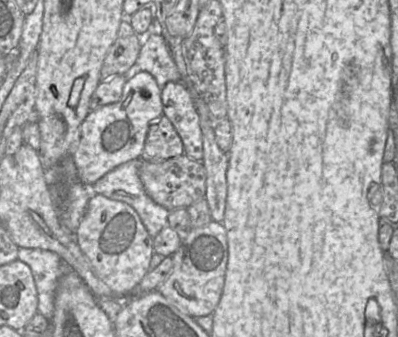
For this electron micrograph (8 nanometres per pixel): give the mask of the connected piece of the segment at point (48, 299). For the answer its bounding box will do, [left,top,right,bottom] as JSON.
[17,248,68,320]

